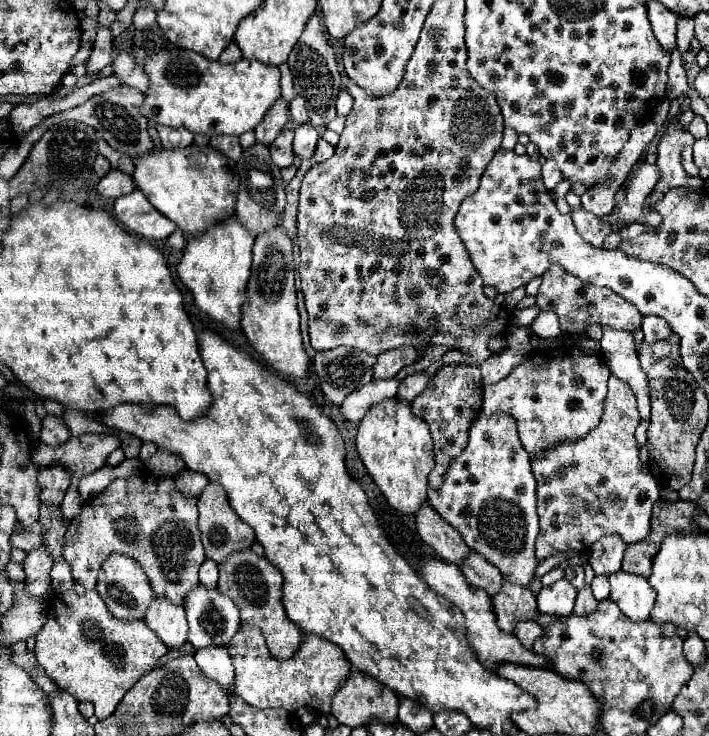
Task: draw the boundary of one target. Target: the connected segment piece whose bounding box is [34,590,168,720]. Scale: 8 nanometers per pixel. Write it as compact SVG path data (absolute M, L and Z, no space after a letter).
M96 590L84 592L82 596L76 592L62 592L52 594L48 600L48 618L42 630L36 634L36 658L44 666L46 676L78 702L92 702L96 710L96 718L104 720L116 712L116 706L124 698L124 694L134 686L138 678L148 674L152 668L158 666L158 660L168 652L168 648L160 642L160 638L146 626L144 620L116 620L100 600Z

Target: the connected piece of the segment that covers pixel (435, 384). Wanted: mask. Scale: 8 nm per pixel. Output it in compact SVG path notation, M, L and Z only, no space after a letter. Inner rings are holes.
M448 364L442 366L430 380L428 388L412 400L412 412L420 416L428 426L434 440L434 454L436 454L436 466L428 476L430 486L440 486L444 472L452 458L456 458L464 448L468 440L468 428L470 422L476 418L478 410L482 406L482 380L478 366L466 366L466 364Z

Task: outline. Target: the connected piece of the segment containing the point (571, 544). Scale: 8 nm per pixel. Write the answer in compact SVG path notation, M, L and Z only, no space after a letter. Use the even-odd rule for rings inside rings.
M610 376L600 424L580 442L562 442L532 460L538 482L538 560L560 550L584 552L606 534L618 534L626 544L648 536L650 512L658 500L658 482L652 474L642 472L634 438L638 422L636 396L620 378Z

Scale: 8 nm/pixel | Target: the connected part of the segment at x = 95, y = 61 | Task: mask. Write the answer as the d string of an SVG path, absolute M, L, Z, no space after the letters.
M98 26L98 34L94 40L94 52L90 54L90 60L86 64L88 76L98 74L102 68L106 68L112 62L112 50L114 50L114 38L112 30L108 26Z

